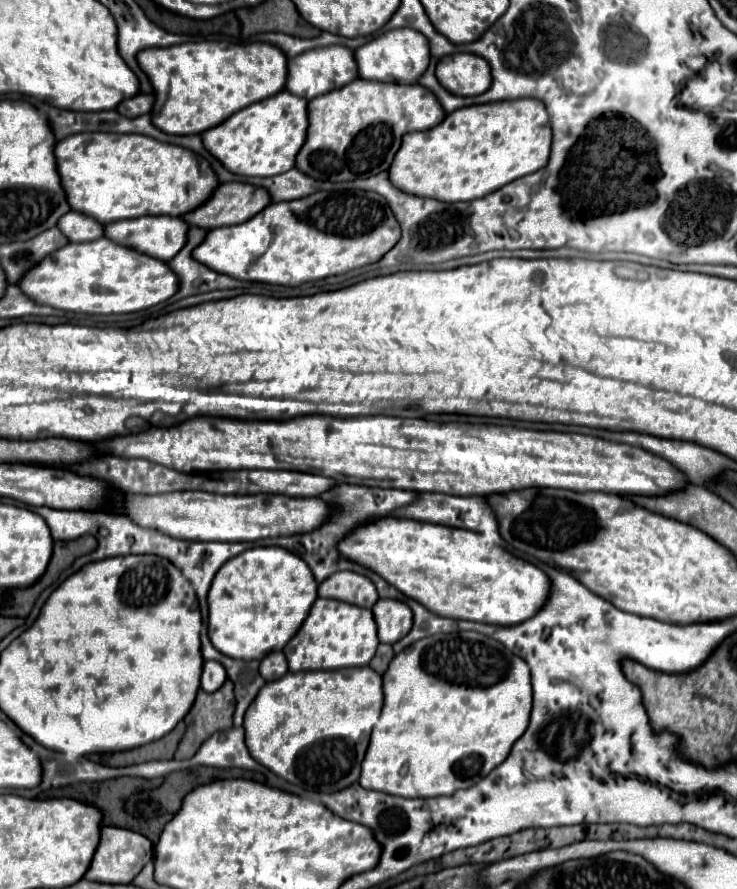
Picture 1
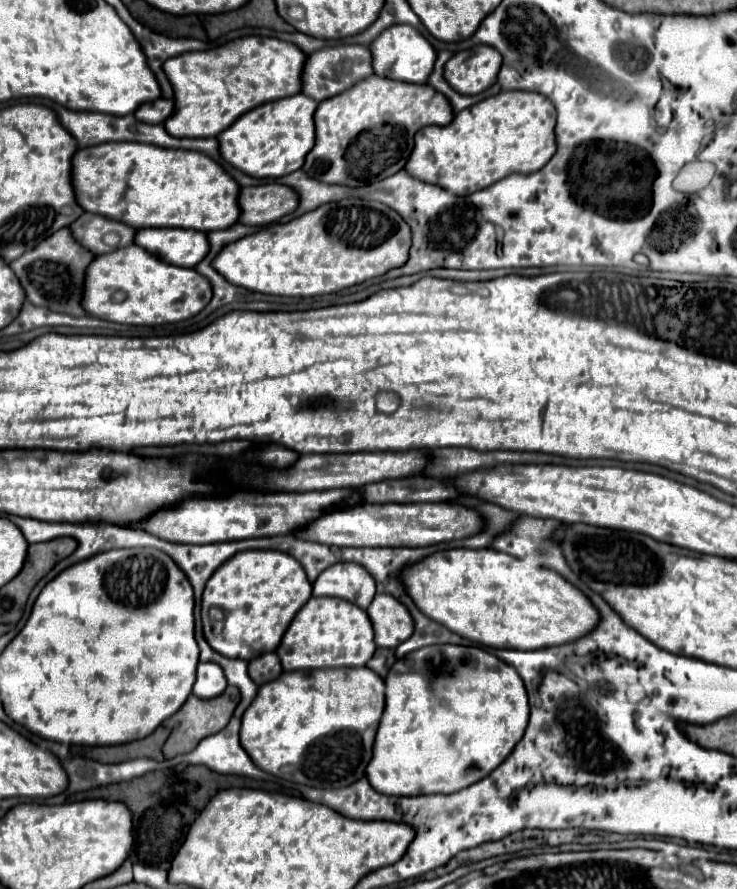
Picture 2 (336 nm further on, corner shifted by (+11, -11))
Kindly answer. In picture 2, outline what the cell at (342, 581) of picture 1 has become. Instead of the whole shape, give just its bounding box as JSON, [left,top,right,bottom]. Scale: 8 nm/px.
[313,561,375,609]

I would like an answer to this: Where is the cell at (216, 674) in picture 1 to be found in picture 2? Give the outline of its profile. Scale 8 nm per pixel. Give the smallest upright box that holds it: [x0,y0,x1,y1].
[193,663,227,699]

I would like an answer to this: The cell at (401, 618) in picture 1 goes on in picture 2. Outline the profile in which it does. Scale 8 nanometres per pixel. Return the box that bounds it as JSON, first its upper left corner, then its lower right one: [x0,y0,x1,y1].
[367,593,415,647]

